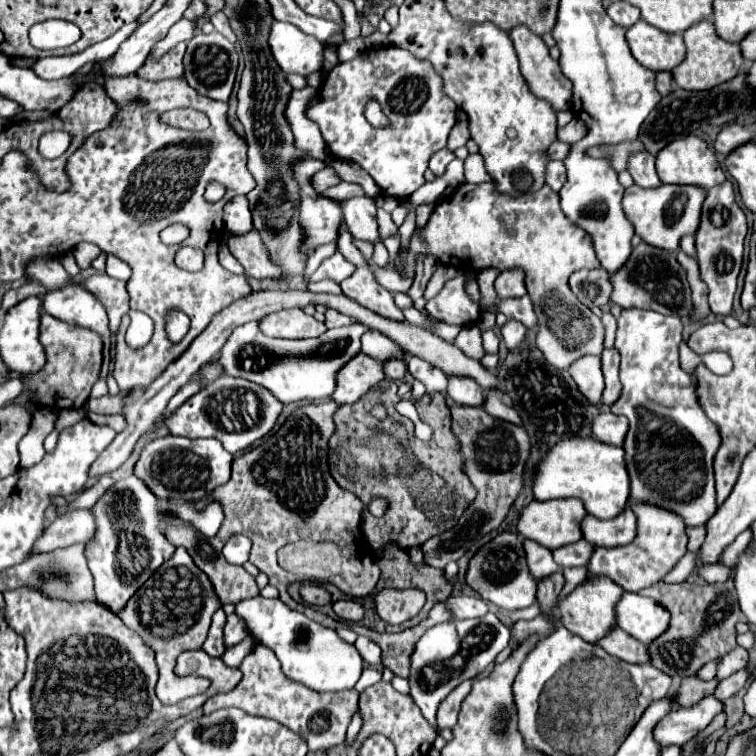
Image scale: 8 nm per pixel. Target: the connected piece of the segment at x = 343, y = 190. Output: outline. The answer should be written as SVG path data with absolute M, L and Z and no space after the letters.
M340 182L338 186L332 186L326 190L326 198L352 198L352 196L364 196L364 190L358 184L350 184L350 182Z

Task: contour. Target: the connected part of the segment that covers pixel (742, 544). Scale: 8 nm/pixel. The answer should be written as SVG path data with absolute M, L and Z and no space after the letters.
M750 528L742 532L736 540L730 544L724 550L721 558L721 564L734 568L737 562L737 558L740 553L742 553L752 540L752 532Z

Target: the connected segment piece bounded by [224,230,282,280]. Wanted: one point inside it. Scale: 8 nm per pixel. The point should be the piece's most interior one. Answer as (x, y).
(249, 250)

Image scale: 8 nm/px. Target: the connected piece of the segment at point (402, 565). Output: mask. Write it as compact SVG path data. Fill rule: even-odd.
M398 546L384 548L378 554L384 554L382 588L402 588L402 590L418 588L418 590L426 592L428 602L416 616L416 624L428 616L428 612L436 600L446 600L452 594L452 584L450 584L450 580L446 580L444 570L432 568L432 566L414 568L408 562L408 554Z

